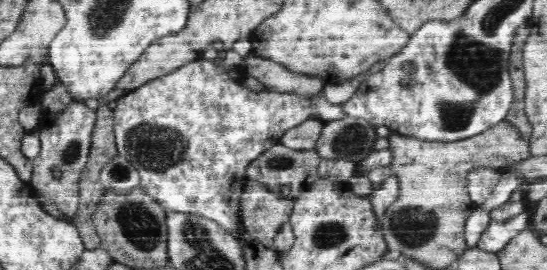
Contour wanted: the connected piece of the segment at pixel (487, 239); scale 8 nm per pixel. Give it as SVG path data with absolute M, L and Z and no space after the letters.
M526 208L522 214L513 219L503 222L490 221L488 227L486 227L486 231L482 233L480 241L476 243L476 247L484 251L489 251L490 253L497 253L497 251L506 247L520 231L529 227L531 218L531 209Z

